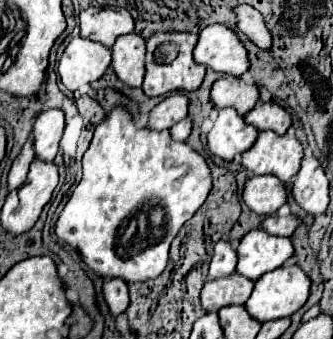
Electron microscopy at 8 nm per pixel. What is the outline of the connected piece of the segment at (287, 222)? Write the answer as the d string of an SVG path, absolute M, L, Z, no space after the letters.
M275 213L269 215L261 223L261 227L267 229L267 233L271 231L273 235L283 235L283 237L291 237L299 225L301 225L301 219L297 215L285 215L285 217L281 217L281 215L275 215Z

